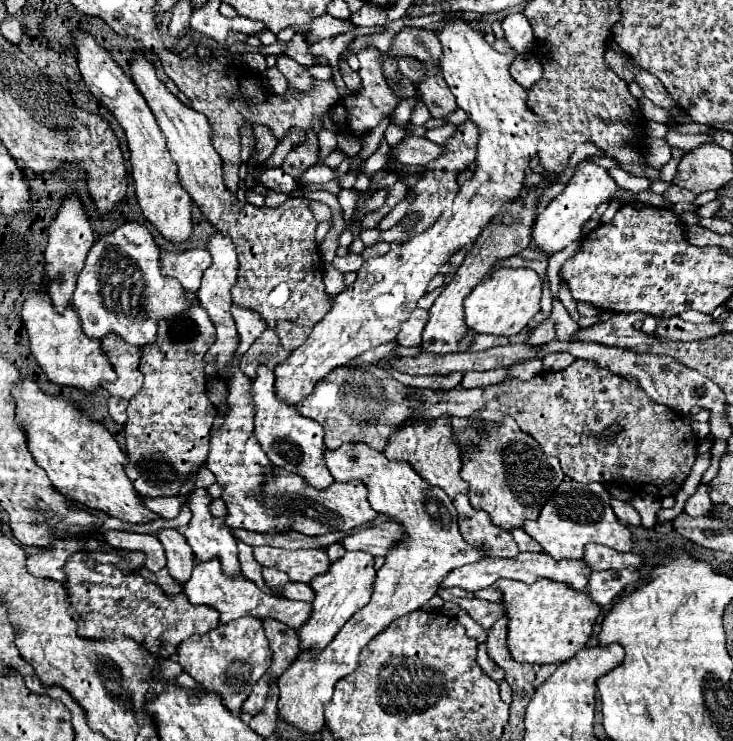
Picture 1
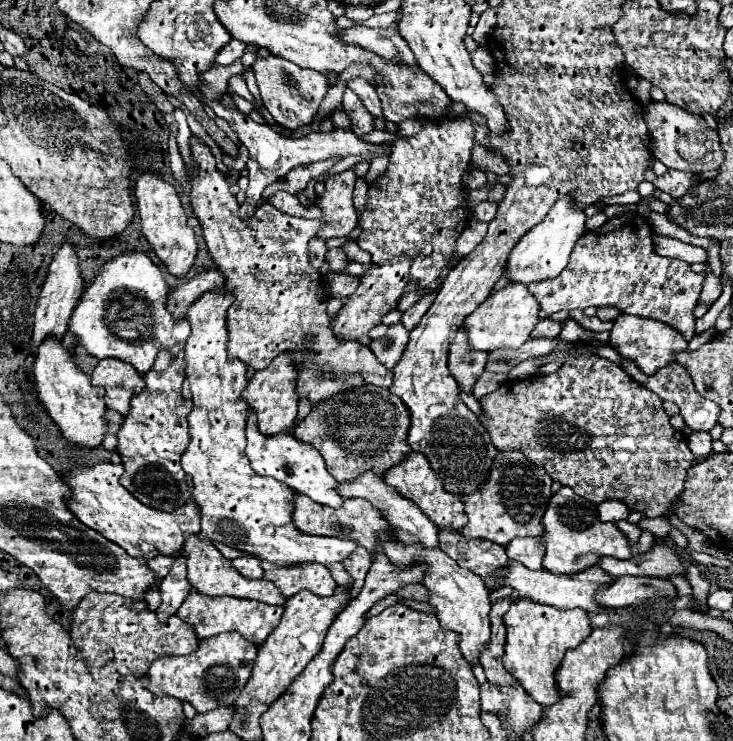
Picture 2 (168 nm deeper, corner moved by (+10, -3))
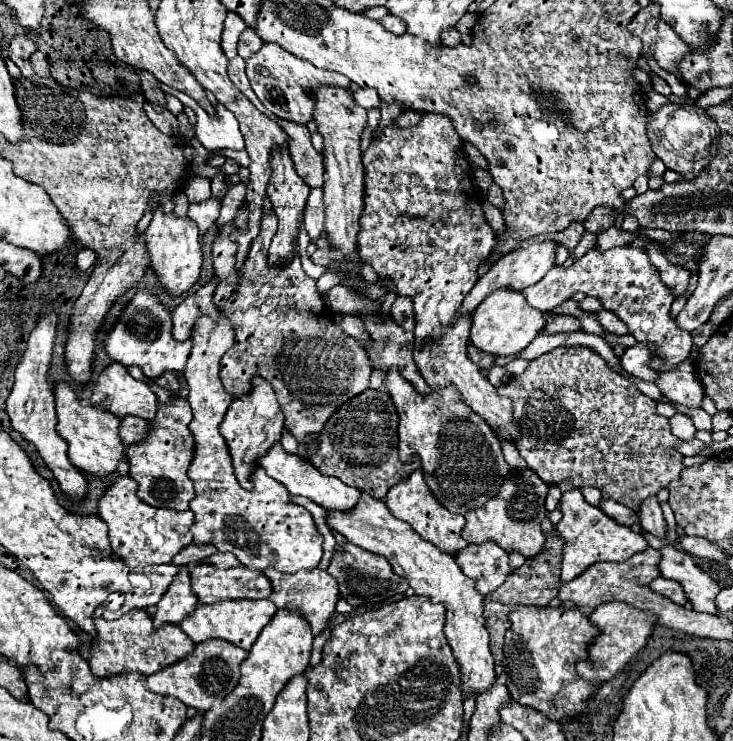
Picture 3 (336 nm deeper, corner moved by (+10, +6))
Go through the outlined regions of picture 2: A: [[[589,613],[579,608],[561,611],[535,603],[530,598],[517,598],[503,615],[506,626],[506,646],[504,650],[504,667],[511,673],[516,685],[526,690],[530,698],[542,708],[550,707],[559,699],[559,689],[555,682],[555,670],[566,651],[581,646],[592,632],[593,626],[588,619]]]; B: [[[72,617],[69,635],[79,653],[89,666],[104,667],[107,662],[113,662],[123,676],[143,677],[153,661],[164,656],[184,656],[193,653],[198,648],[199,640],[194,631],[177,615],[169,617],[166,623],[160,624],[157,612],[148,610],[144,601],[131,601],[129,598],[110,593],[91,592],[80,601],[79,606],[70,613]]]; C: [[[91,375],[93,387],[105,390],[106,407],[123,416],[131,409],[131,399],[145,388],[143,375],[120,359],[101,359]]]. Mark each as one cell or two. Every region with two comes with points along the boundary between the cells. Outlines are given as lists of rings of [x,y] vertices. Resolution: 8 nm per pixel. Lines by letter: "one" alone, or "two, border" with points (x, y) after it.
A: one
B: one
C: one

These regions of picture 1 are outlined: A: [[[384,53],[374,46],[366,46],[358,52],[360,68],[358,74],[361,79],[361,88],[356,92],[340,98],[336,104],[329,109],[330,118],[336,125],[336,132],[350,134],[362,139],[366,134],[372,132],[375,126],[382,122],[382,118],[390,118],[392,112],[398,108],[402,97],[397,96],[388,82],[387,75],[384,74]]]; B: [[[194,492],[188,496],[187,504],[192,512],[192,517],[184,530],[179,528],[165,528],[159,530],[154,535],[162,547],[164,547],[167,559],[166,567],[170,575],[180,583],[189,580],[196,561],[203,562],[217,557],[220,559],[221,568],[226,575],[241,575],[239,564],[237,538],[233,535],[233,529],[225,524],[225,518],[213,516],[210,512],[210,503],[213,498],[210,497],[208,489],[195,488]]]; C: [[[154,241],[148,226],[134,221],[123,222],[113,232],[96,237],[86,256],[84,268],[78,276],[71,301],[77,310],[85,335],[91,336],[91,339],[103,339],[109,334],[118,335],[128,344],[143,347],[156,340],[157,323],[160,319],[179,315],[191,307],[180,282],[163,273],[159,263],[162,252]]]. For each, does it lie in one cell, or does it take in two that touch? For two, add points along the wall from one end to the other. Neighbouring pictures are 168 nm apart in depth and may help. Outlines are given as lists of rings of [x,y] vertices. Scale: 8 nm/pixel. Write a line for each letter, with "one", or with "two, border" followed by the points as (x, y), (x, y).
A: one
B: two, border (182, 530), (181, 532), (196, 560)
C: one

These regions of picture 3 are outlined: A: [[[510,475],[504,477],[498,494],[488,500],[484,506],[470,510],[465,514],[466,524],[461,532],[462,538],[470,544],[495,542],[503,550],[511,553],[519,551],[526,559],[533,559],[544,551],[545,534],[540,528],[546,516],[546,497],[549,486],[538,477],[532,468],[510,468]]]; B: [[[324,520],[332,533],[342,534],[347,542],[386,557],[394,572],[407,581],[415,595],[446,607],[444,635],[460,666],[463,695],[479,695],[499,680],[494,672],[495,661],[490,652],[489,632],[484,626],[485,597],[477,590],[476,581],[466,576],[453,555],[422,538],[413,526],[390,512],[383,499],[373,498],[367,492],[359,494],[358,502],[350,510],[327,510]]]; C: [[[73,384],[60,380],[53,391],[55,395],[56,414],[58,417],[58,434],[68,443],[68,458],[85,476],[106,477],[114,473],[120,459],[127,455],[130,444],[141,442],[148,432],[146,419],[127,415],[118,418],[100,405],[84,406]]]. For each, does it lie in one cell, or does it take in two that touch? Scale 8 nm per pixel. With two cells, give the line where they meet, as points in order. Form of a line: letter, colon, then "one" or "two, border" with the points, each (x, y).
A: one
B: one
C: two, border (121, 418), (118, 435), (126, 447)

